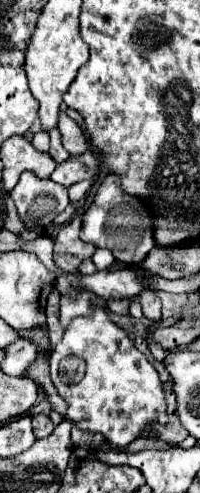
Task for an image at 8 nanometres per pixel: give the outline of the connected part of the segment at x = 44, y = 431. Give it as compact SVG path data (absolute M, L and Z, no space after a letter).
M34 415L32 417L32 427L34 427L34 435L38 439L44 439L44 437L50 437L52 431L54 431L54 423L50 421L48 415Z

